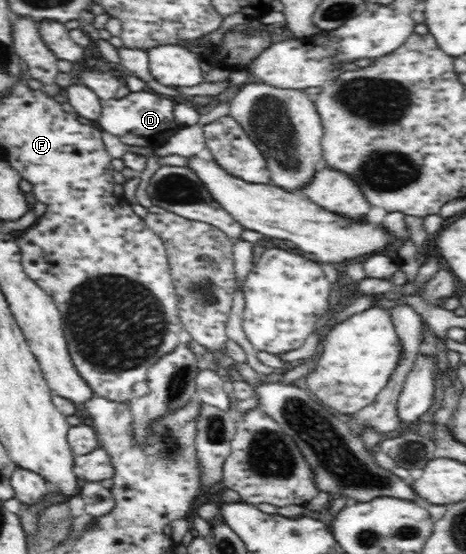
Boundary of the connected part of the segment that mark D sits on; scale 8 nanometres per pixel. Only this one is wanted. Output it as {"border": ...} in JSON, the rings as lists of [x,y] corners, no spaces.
{"border":[[[131,92],[125,98],[111,98],[101,101],[100,104],[102,105],[102,114],[98,122],[101,130],[118,136],[125,144],[154,148],[185,128],[175,122],[173,102],[149,92]]]}

